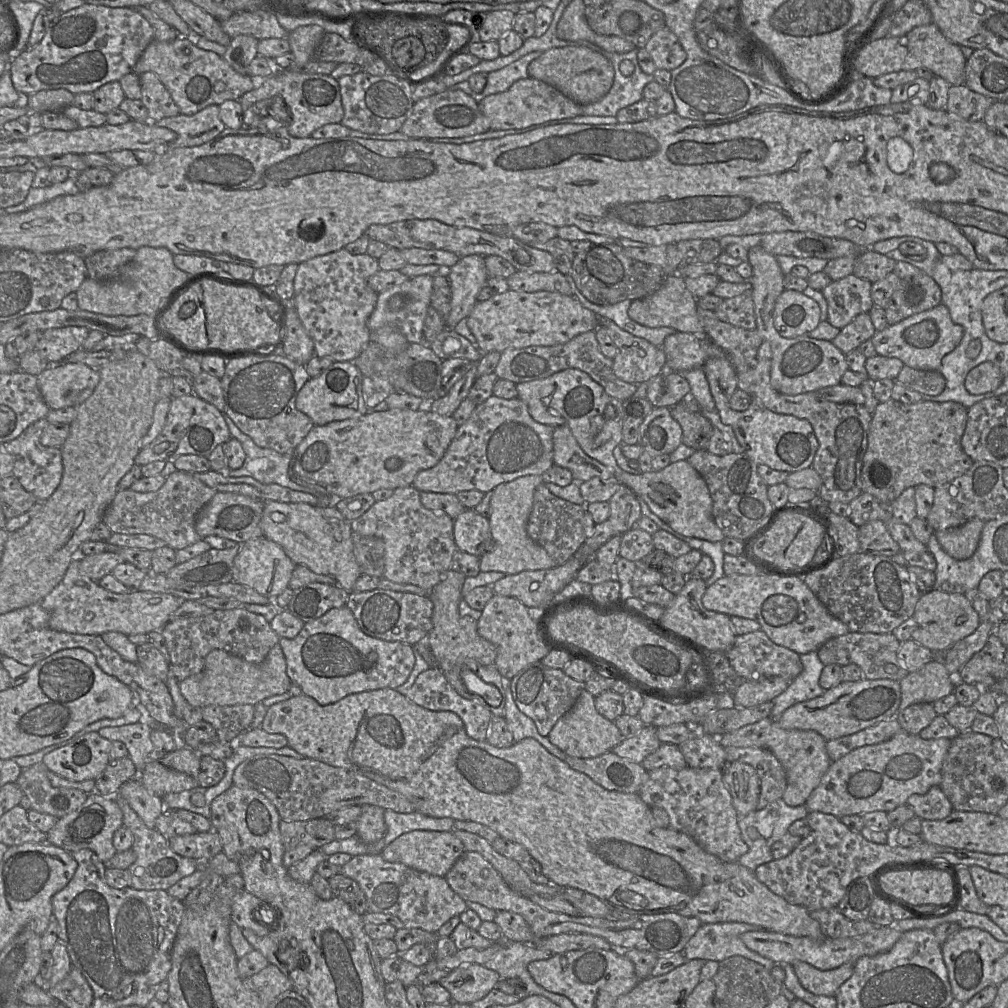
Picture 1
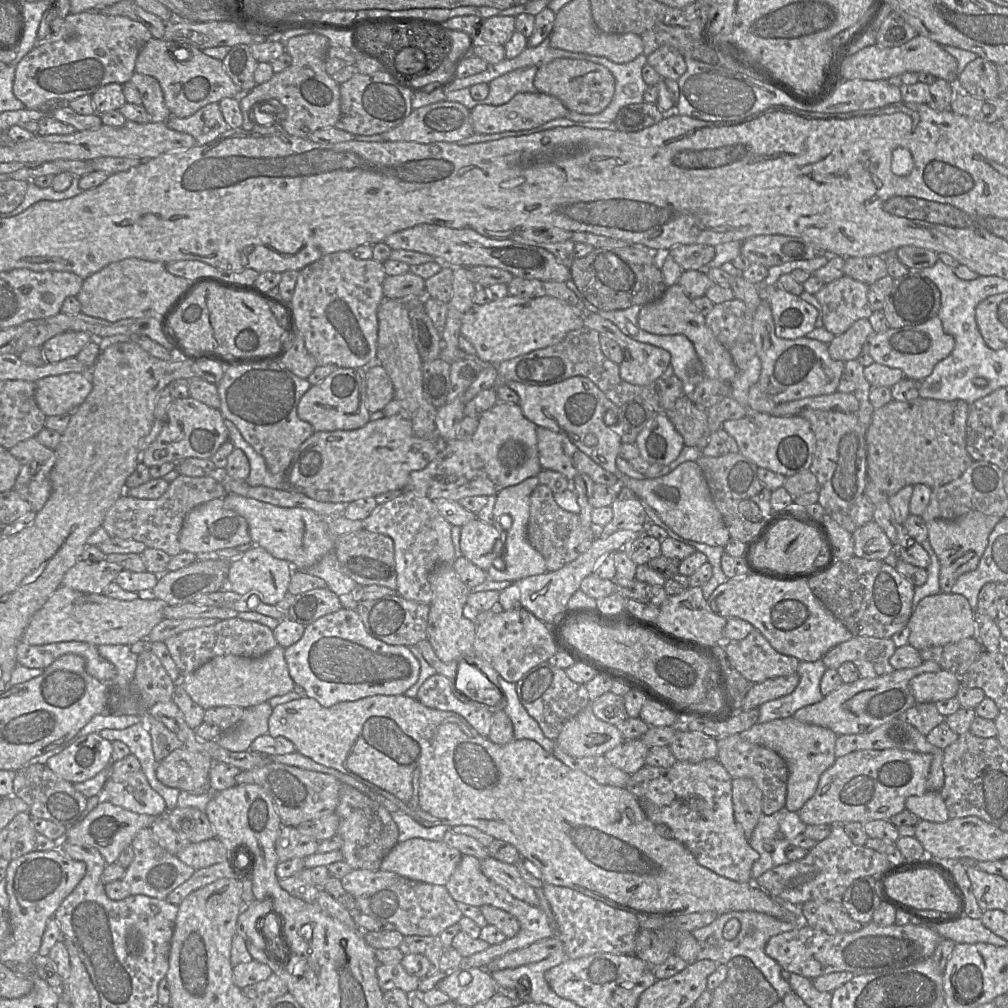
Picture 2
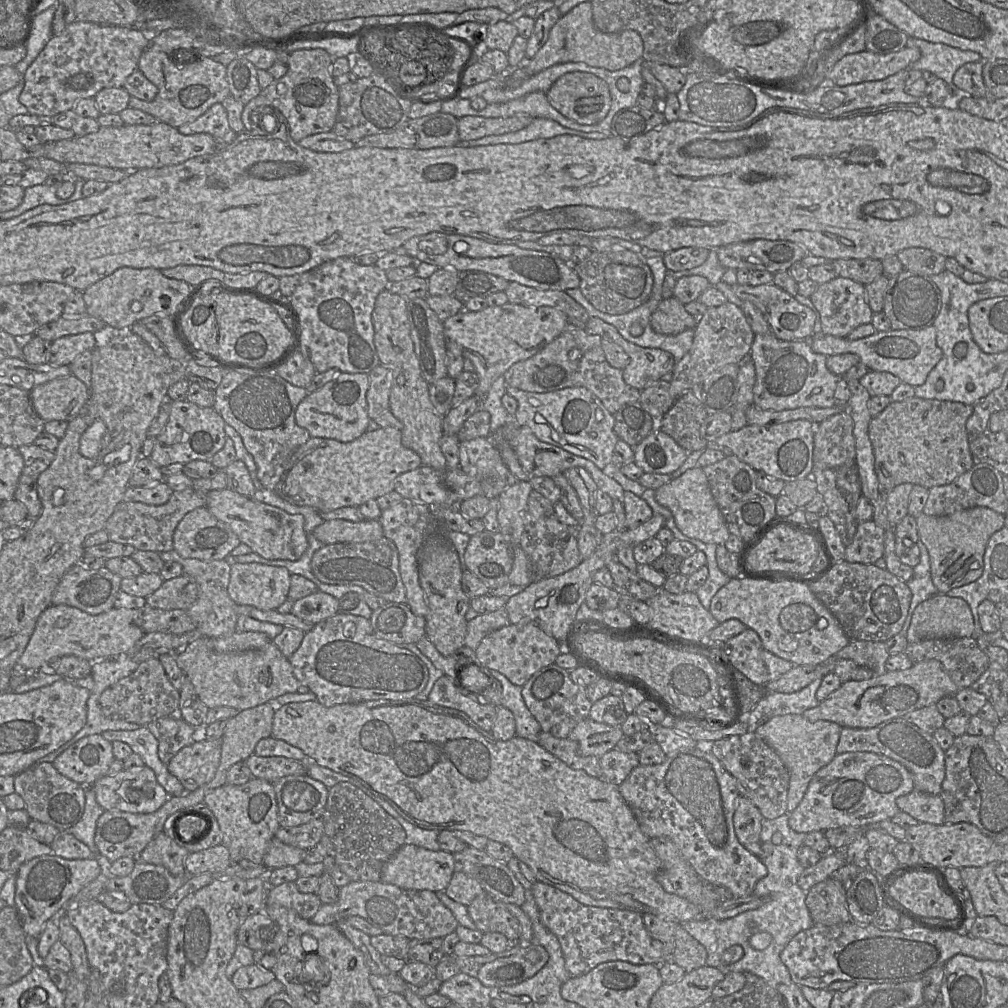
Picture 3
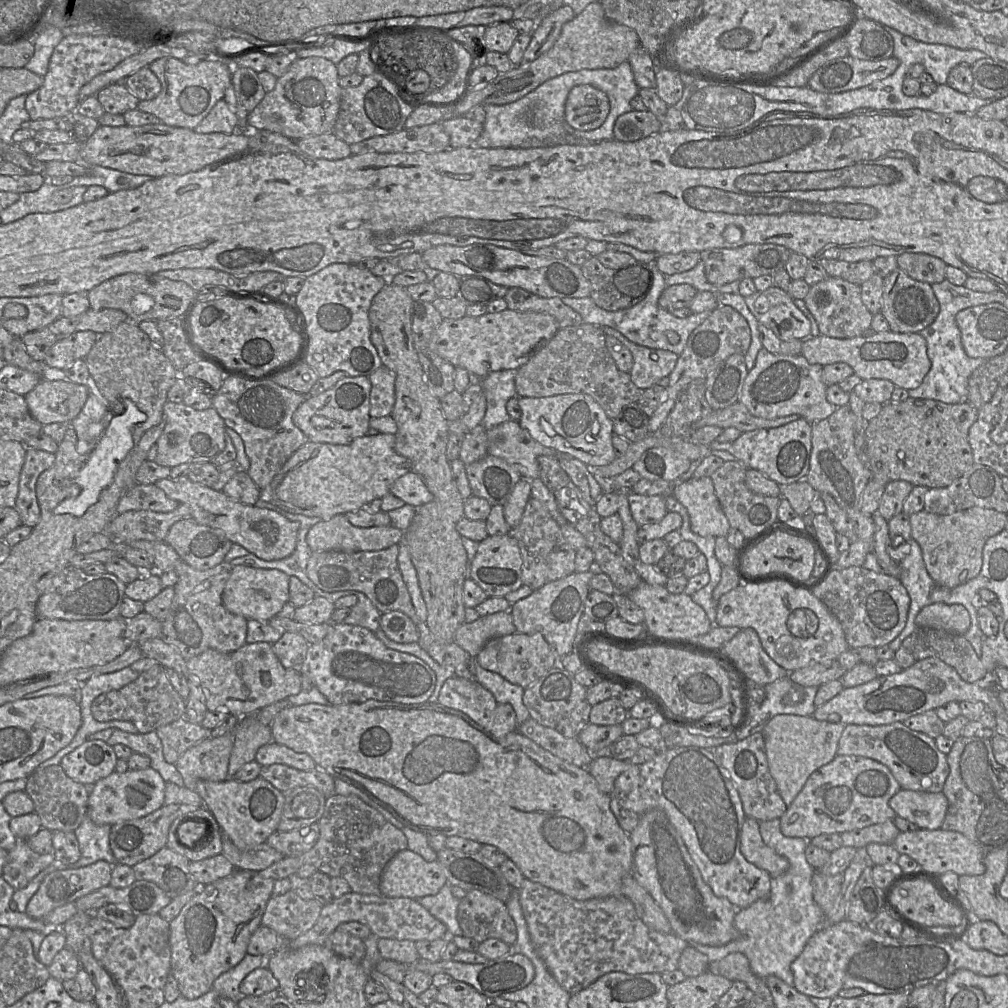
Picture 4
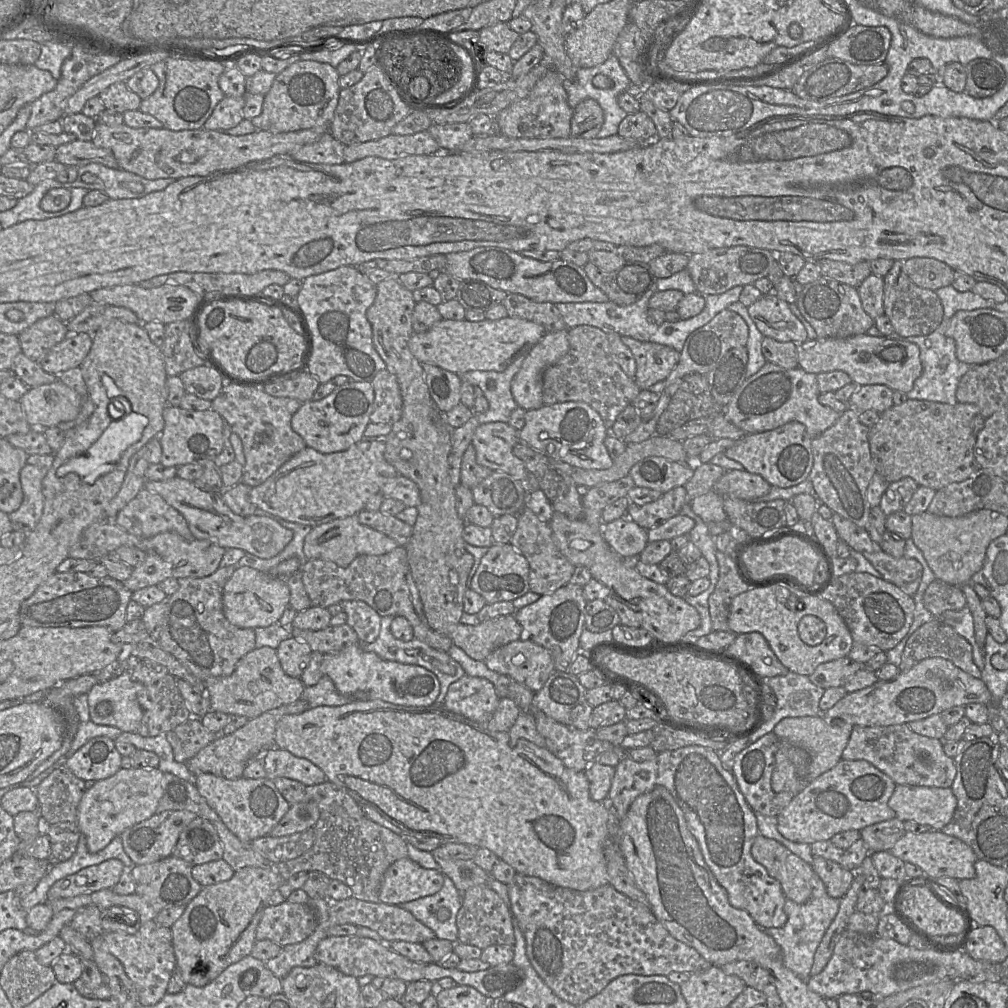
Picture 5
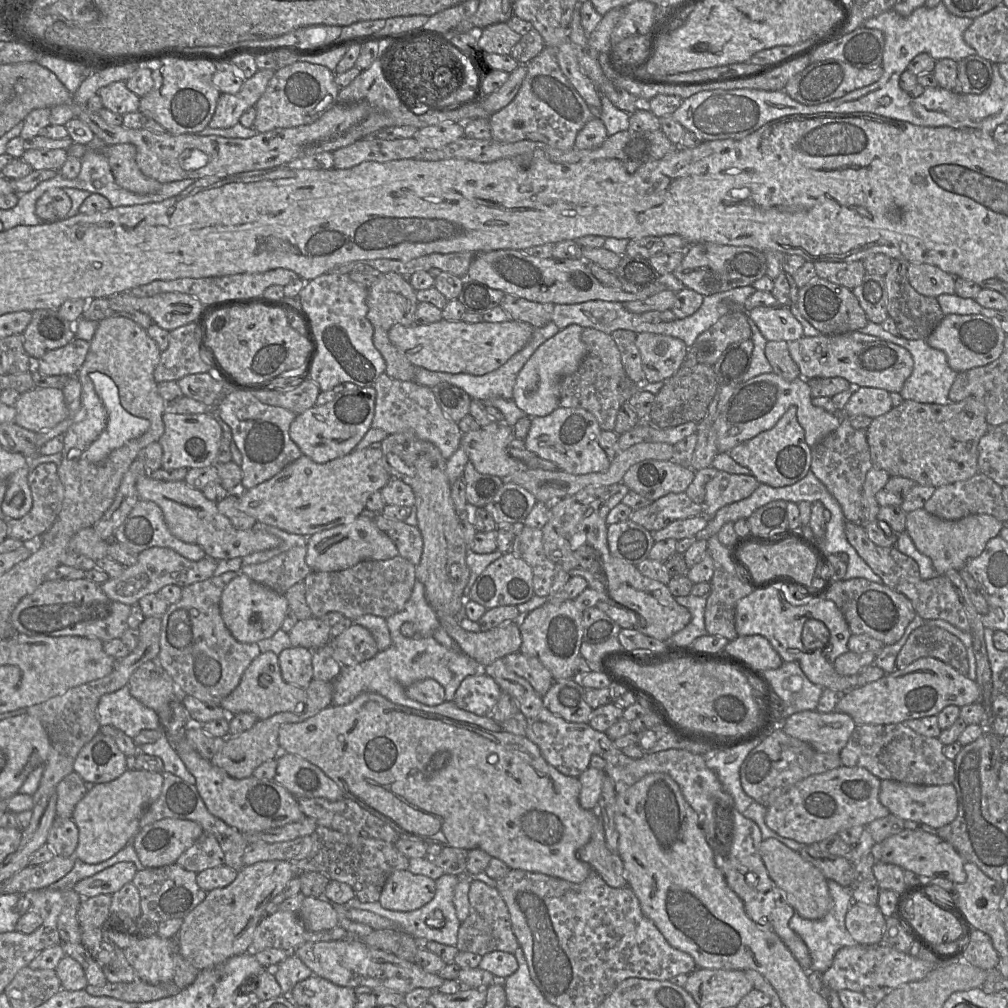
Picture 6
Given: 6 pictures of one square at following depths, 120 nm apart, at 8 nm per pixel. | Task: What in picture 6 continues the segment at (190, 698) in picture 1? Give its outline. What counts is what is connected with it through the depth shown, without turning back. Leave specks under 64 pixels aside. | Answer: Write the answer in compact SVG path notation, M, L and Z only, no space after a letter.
M261 652L246 668L238 686L221 702L229 716L239 712L254 714L259 720L267 719L280 712L302 712L306 704L306 693L301 687L284 681L279 658L272 652Z

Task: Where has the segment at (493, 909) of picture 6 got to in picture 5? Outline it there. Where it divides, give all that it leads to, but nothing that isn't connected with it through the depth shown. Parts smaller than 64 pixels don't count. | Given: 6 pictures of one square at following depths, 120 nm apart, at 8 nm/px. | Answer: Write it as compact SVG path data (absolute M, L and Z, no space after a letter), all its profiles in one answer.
M479 885L462 892L462 906L456 916L458 942L472 945L481 950L491 945L513 947L515 937L513 916L509 907L488 885Z

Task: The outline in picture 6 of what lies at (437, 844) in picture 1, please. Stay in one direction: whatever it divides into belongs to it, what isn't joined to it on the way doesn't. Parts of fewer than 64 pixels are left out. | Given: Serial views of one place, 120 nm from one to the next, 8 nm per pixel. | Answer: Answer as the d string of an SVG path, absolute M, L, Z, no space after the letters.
M398 870L386 880L378 901L385 909L405 912L426 905L435 893L435 880L409 870Z

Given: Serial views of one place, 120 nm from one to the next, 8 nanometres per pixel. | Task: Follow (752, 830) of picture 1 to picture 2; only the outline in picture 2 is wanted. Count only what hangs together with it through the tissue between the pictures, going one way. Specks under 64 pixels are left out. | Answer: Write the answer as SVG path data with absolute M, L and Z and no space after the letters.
M783 807L771 815L762 814L748 839L759 854L751 869L752 881L776 866L790 862L785 854L791 840L803 834L806 828L797 812Z

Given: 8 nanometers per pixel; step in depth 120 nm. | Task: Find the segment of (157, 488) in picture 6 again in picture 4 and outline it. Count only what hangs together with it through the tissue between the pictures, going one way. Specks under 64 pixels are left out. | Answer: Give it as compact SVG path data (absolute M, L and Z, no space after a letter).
M187 476L164 478L154 483L165 494L186 504L191 509L191 517L199 524L220 530L233 544L239 544L250 554L265 561L279 560L290 556L296 547L299 523L291 521L268 508L238 502L222 490L193 482Z

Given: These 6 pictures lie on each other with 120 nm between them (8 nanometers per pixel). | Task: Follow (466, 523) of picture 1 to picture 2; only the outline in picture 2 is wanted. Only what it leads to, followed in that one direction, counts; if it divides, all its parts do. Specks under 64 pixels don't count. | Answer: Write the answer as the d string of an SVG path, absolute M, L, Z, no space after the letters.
M478 518L461 526L460 550L462 556L485 571L493 565L505 569L502 537L492 524Z

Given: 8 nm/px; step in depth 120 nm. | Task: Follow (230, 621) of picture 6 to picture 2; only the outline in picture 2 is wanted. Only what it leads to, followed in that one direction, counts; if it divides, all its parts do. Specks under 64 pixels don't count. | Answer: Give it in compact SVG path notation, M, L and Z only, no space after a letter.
M251 545L230 562L226 587L242 595L256 594L263 603L276 605L288 592L292 572L289 562L275 558L260 546Z

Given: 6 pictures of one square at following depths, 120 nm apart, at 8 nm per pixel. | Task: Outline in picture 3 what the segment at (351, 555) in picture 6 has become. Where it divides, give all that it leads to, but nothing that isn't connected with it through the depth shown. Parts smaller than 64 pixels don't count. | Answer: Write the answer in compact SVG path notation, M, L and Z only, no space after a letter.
M344 519L325 520L312 531L323 545L338 542L367 542L383 537L383 528L376 519L352 522Z

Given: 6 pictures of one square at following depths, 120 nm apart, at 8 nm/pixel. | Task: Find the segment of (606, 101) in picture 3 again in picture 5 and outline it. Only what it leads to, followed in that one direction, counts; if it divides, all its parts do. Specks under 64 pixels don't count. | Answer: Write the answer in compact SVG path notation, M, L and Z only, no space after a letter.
M587 98L574 109L570 136L575 138L597 138L604 123L604 112L597 101Z

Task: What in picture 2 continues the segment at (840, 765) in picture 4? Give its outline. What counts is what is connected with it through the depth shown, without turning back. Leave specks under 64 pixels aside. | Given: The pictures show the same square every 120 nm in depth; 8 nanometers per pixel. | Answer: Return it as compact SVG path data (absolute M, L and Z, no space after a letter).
M895 748L857 750L838 757L820 776L814 795L797 811L799 818L806 825L863 824L872 820L889 820L906 809L905 801L909 796L921 796L927 791L931 762L931 754Z

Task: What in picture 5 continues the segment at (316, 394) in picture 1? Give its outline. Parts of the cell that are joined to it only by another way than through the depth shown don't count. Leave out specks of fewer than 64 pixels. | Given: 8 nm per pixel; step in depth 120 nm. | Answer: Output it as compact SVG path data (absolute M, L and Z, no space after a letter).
M350 381L320 400L301 402L290 425L303 438L306 446L318 452L327 454L345 451L363 440L364 431L370 423L373 402L374 390L370 382Z

